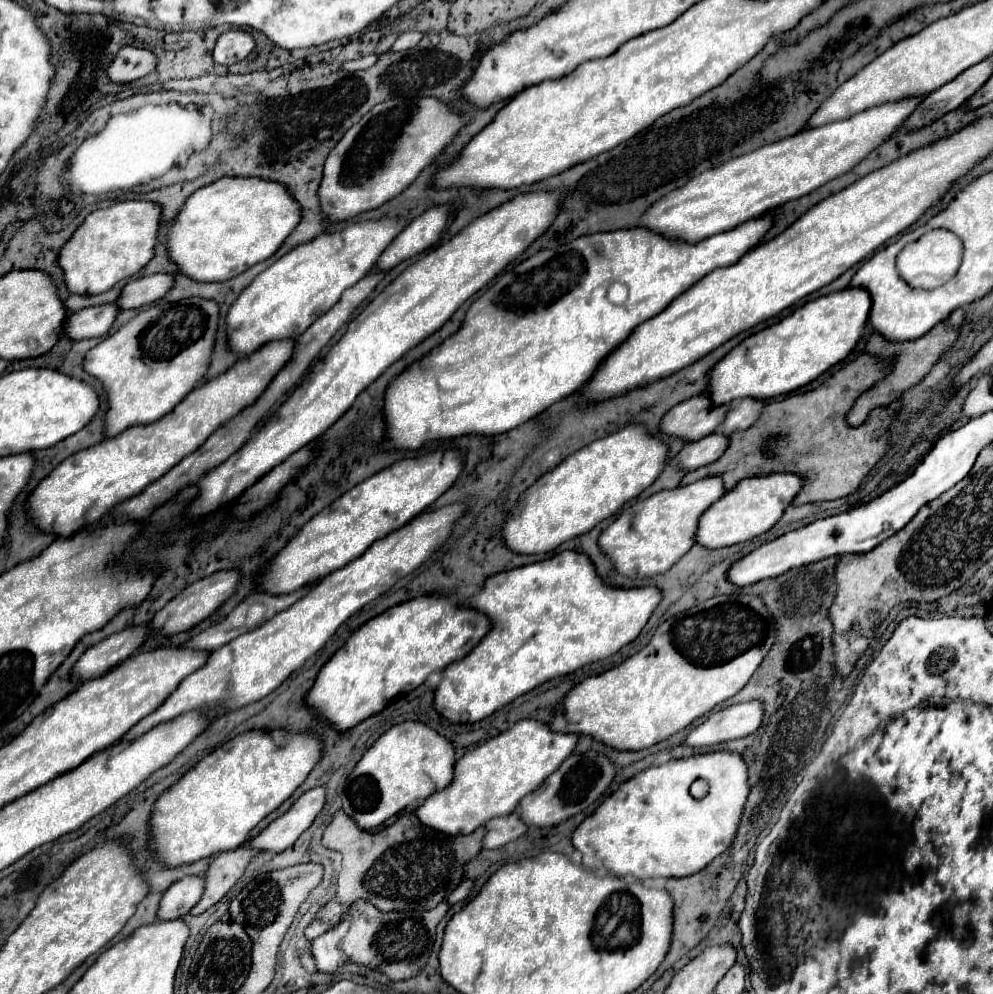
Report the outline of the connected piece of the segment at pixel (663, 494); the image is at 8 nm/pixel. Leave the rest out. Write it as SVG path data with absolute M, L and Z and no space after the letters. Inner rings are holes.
M709 476L689 486L661 490L649 498L639 498L635 504L625 508L607 530L603 530L599 546L623 576L651 578L667 572L685 552L693 548L701 514L725 492L723 480L719 476Z

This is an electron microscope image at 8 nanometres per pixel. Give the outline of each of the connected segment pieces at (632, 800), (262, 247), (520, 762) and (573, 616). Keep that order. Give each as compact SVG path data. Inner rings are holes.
M717 750L709 754L695 754L691 758L673 758L661 766L651 766L637 776L623 782L599 808L587 816L579 828L573 832L573 846L583 854L583 866L589 870L605 868L615 876L635 876L645 878L683 878L703 870L719 854L723 854L735 840L739 820L749 796L749 772L743 758L735 752ZM697 780L709 780L709 794L695 800L689 794L689 786Z
M221 178L209 186L199 188L183 204L175 226L169 232L169 258L179 266L179 270L197 282L225 282L257 262L273 256L285 238L295 230L301 220L301 204L291 196L285 184L263 180L263 178Z
M521 720L507 732L459 758L455 764L453 784L431 794L417 810L417 818L425 826L443 830L451 836L471 834L487 820L511 814L523 796L537 790L541 782L573 754L577 740L579 734L561 734L553 732L545 722Z
M563 550L549 560L487 578L487 586L463 604L485 612L491 618L493 628L475 650L445 668L443 682L435 692L435 710L451 722L479 722L547 680L571 674L585 664L613 656L641 634L661 598L663 592L657 586L617 588L605 584L597 576L593 562L585 554L573 550Z

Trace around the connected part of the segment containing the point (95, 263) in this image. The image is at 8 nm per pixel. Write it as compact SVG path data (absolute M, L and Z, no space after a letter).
M125 200L91 212L59 254L69 292L101 294L117 282L137 276L153 258L161 228L161 206L147 200Z

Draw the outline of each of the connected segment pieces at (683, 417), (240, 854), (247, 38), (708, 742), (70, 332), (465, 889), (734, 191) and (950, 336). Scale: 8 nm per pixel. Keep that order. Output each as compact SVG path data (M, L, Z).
M707 392L677 404L673 410L669 410L669 414L665 414L661 430L669 436L677 436L687 442L695 442L703 436L713 434L725 420L731 404L725 406L711 404L713 402Z
M245 844L235 850L217 854L205 874L205 880L207 880L205 892L203 892L201 900L195 904L195 908L191 908L191 914L197 916L197 914L205 912L207 908L211 908L213 904L217 904L229 892L229 888L241 878L247 864L257 854L261 854L261 852L255 848L249 848Z
M229 30L229 32L219 36L215 50L213 50L213 58L215 58L217 64L231 66L231 64L247 58L249 52L253 50L253 46L255 46L255 42L253 42L249 32Z
M749 700L733 704L709 716L701 726L693 728L687 742L689 746L713 746L727 740L743 738L755 732L763 720L763 702Z
M101 304L83 308L65 320L65 334L73 340L105 336L119 314L117 304Z
M463 880L451 894L449 894L449 898L447 898L447 902L449 904L457 904L457 902L463 902L469 894L471 894L471 890L473 890L473 880Z
M927 94L885 102L847 120L807 128L775 144L731 158L715 170L707 170L707 174L691 178L687 186L681 186L679 190L667 194L667 198L655 202L655 206L647 210L647 218L643 218L637 226L645 226L665 238L679 238L685 242L699 242L707 236L727 232L751 218L783 206L789 200L801 198L855 168L903 126L925 96Z
M959 308L959 310L955 310L955 312L949 316L949 320L939 322L939 324L937 324L931 332L927 332L925 336L921 336L921 338L917 338L917 340L909 340L909 342L891 342L891 340L887 340L887 338L881 336L881 334L873 334L873 336L867 340L865 350L871 352L871 354L875 354L875 356L881 356L881 358L887 358L887 360L895 360L895 366L893 366L893 372L885 378L885 382L879 382L875 388L867 390L865 394L861 394L861 396L857 398L853 410L851 410L849 416L847 416L847 422L849 422L851 426L863 424L873 408L877 408L877 406L889 406L893 400L901 398L901 394L903 394L905 390L909 390L911 386L919 384L919 382L931 372L931 368L937 364L937 360L941 358L941 354L947 352L947 350L951 348L951 344L957 340L959 328L961 328L963 320L965 320L965 310Z

